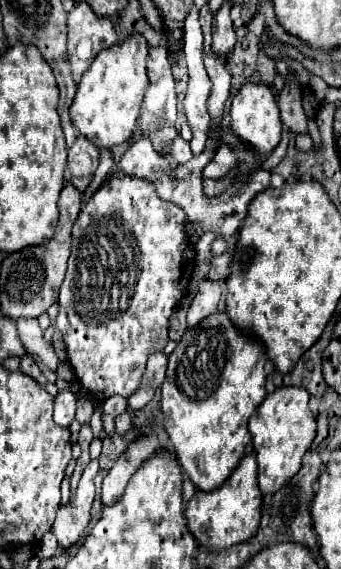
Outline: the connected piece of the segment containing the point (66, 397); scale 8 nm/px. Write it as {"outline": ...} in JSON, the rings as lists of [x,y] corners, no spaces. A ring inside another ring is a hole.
{"outline":[[[61,389],[55,397],[55,423],[61,427],[69,427],[69,423],[75,419],[75,403],[77,395],[71,389]]]}

